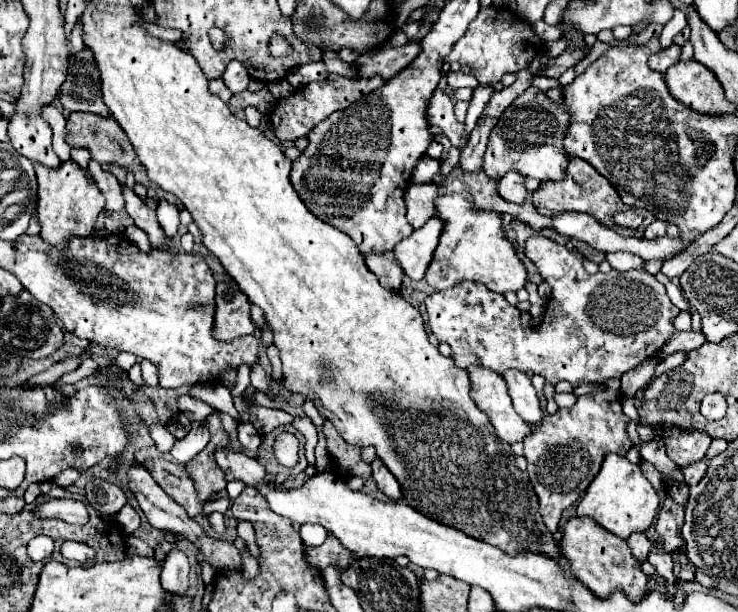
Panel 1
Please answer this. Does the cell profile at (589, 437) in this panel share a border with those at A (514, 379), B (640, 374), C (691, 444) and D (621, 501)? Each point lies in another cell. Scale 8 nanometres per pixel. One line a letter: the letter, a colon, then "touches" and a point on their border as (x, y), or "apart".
A: touches (539, 423)
B: touches (619, 388)
C: apart
D: touches (598, 473)

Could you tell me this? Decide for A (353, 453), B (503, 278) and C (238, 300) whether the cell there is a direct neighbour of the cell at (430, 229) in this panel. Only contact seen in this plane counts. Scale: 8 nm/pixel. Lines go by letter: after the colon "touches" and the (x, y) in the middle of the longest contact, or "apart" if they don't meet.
A: apart
B: touches (437, 244)
C: apart

